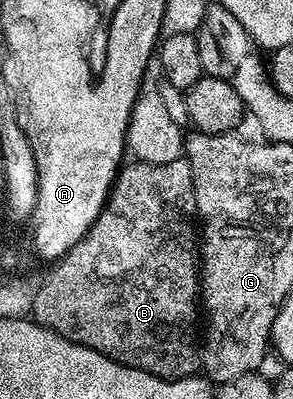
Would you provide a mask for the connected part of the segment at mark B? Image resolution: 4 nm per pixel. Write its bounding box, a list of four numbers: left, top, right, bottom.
[33,157,200,380]

